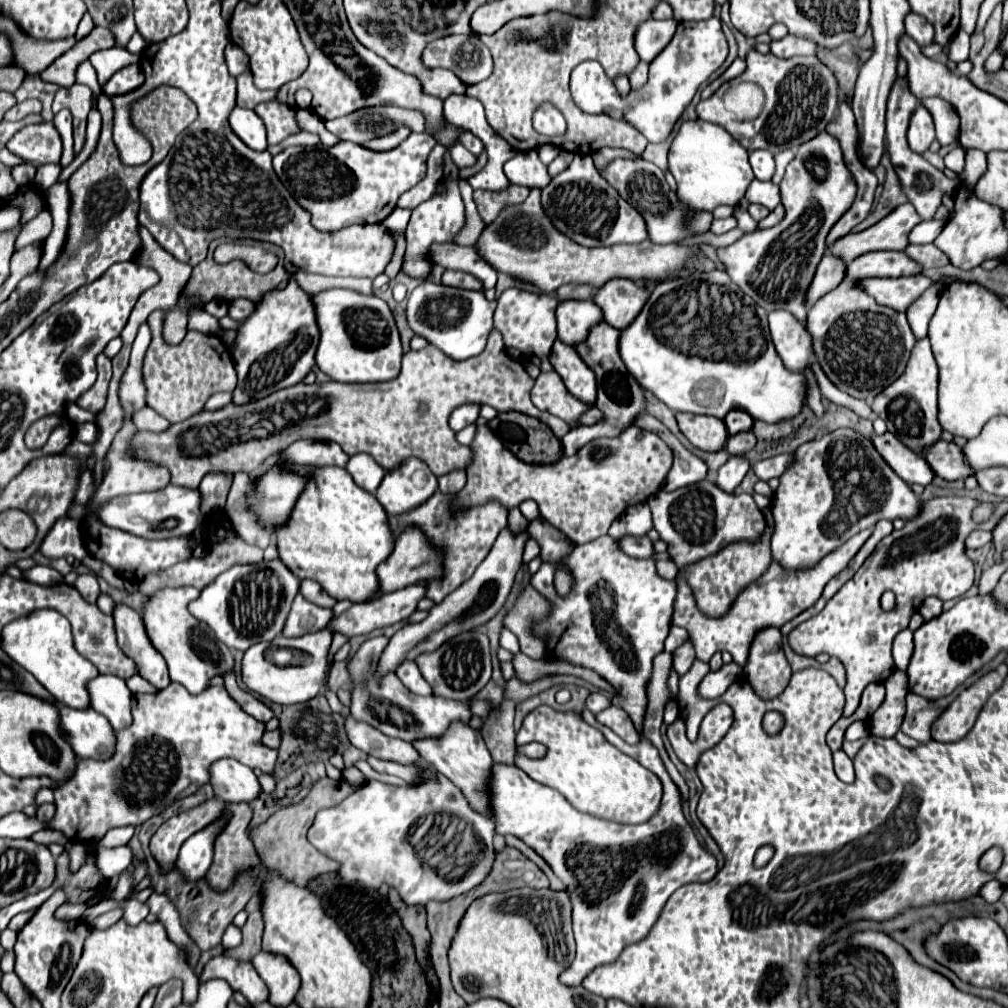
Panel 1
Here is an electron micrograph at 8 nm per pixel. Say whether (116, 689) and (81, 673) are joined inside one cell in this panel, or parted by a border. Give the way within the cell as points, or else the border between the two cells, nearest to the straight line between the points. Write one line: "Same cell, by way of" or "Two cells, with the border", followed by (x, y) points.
Two cells, with the border (91, 708), (90, 695), (88, 694), (87, 685), (89, 684), (89, 681), (92, 681), (93, 679), (95, 679), (95, 677), (98, 677), (100, 674)

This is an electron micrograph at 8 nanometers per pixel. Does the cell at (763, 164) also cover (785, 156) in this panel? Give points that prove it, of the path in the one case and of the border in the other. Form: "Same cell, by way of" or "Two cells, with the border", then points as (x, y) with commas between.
Two cells, with the border (771, 181), (776, 171), (776, 163), (774, 160), (774, 156)

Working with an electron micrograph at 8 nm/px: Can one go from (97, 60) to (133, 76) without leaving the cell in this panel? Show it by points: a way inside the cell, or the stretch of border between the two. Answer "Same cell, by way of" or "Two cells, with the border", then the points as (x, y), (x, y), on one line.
Two cells, with the border (102, 86), (117, 71), (119, 71), (119, 69), (122, 69), (127, 65), (132, 65), (133, 63), (138, 63)

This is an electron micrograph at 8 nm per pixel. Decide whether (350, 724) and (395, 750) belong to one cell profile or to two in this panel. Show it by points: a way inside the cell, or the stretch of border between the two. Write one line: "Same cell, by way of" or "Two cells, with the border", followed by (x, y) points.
Same cell, by way of (373, 735)

